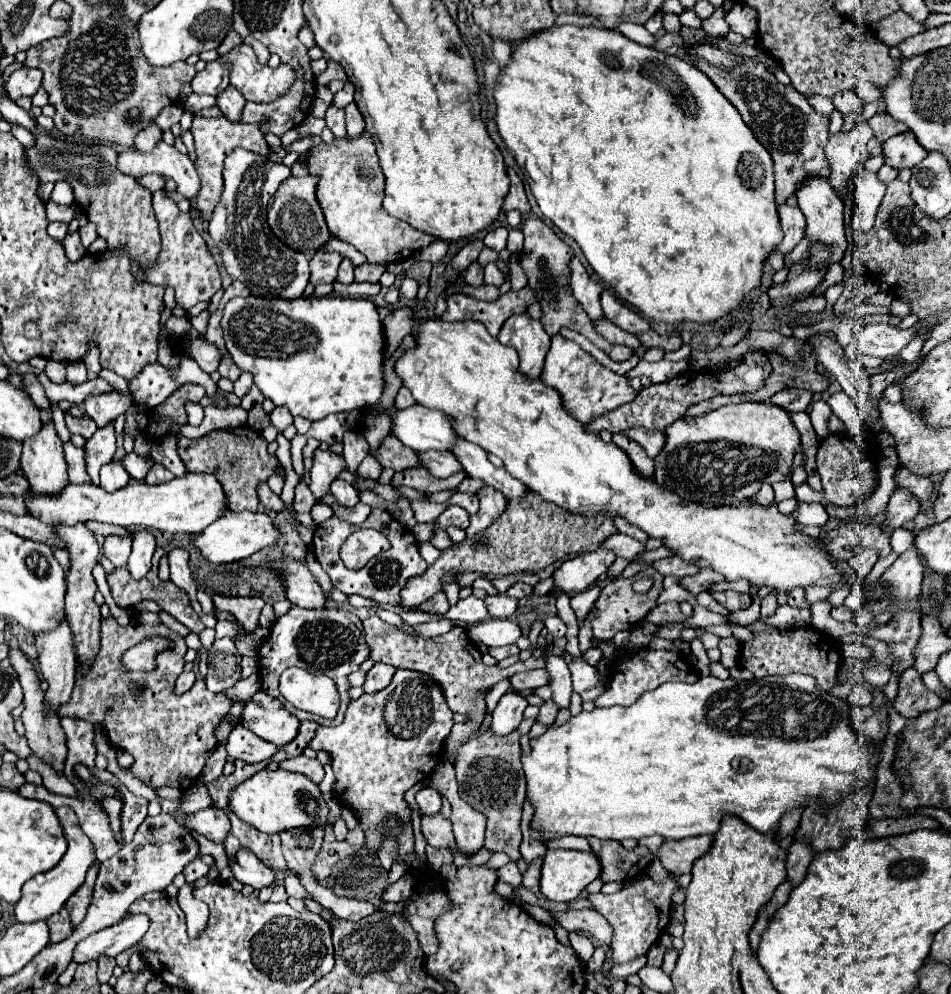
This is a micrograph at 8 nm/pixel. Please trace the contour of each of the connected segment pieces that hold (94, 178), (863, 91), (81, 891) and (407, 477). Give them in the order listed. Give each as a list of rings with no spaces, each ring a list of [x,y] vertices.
[[[37,134],[37,146],[27,150],[27,164],[37,172],[41,182],[57,182],[57,180],[69,180],[69,184],[75,190],[75,202],[83,208],[87,218],[97,226],[97,234],[107,240],[107,248],[118,250],[119,246],[129,248],[129,257],[139,260],[141,268],[157,262],[161,252],[161,238],[157,230],[157,220],[153,216],[151,208],[151,192],[137,184],[135,178],[125,176],[117,172],[117,152],[111,146],[81,146],[73,142],[55,140],[47,134]]]
[[[862,82],[856,88],[856,94],[866,103],[880,101],[877,113],[883,113],[886,110],[882,90],[877,89],[871,82]]]
[[[93,862],[91,868],[89,868],[89,872],[87,872],[85,882],[77,888],[77,892],[65,904],[69,908],[69,914],[73,916],[73,926],[77,926],[83,920],[83,916],[85,916],[89,904],[91,904],[91,896],[93,896],[93,886],[95,886],[95,880],[97,880],[97,872],[99,872],[99,862]]]
[[[415,468],[409,472],[397,472],[393,476],[393,486],[407,486],[413,488],[417,492],[439,492],[439,490],[449,490],[449,488],[457,488],[459,482],[465,478],[467,474],[461,472],[457,476],[449,476],[445,480],[431,476],[425,468]]]

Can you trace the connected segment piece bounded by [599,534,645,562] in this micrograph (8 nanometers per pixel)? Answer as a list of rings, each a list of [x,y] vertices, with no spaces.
[[[613,534],[613,536],[605,538],[599,548],[611,550],[611,552],[615,552],[615,556],[623,556],[623,558],[627,558],[631,562],[631,560],[635,560],[635,556],[639,552],[645,550],[645,544],[637,542],[635,538],[631,538],[627,534]]]

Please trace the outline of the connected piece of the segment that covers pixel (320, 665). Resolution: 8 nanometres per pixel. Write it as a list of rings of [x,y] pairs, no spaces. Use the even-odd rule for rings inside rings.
[[[293,604],[285,616],[275,620],[275,624],[271,626],[269,638],[259,648],[259,674],[263,682],[263,692],[277,698],[281,694],[279,676],[283,674],[283,670],[291,666],[299,666],[311,674],[331,676],[331,680],[335,682],[339,690],[339,698],[341,698],[339,712],[333,720],[315,716],[303,710],[295,710],[295,708],[291,708],[289,712],[293,712],[299,720],[317,720],[323,726],[337,726],[343,720],[345,708],[351,700],[347,694],[349,690],[347,674],[359,670],[359,664],[367,660],[367,656],[369,656],[369,646],[363,636],[363,624],[353,612],[343,610],[343,608],[333,608],[333,606],[323,608],[323,610],[303,610]]]

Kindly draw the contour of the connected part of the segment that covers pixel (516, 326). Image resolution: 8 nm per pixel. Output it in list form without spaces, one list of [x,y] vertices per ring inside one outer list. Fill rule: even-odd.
[[[515,314],[509,320],[505,320],[497,340],[517,350],[519,370],[525,376],[541,376],[543,362],[551,346],[551,338],[543,330],[543,324],[539,320],[533,320],[529,314]]]

